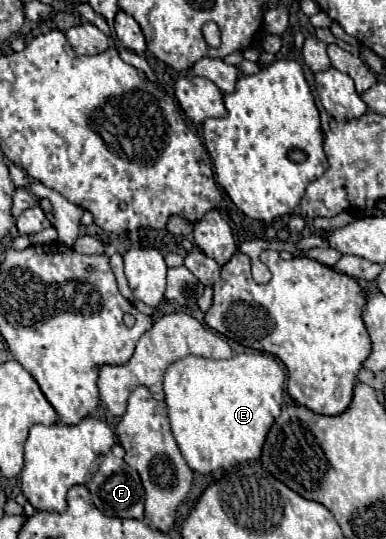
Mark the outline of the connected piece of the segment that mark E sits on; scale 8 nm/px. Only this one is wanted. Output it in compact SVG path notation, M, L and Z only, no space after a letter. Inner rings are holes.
M260 351L234 354L226 360L186 356L170 364L164 374L168 418L188 466L206 474L260 458L264 438L280 414L284 380L280 362Z

